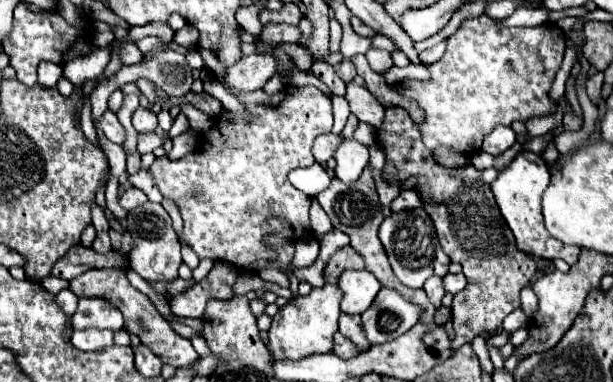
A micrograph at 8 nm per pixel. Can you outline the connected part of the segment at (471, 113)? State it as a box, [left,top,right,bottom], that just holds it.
[403,16,565,156]

